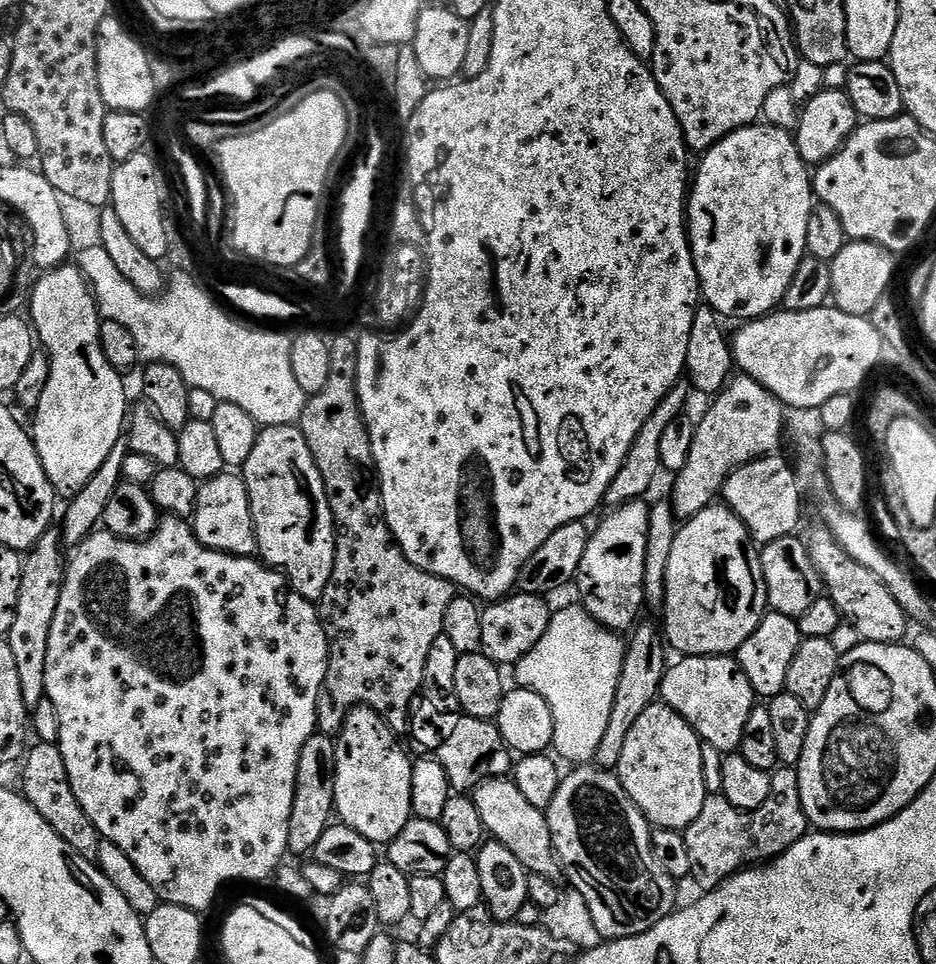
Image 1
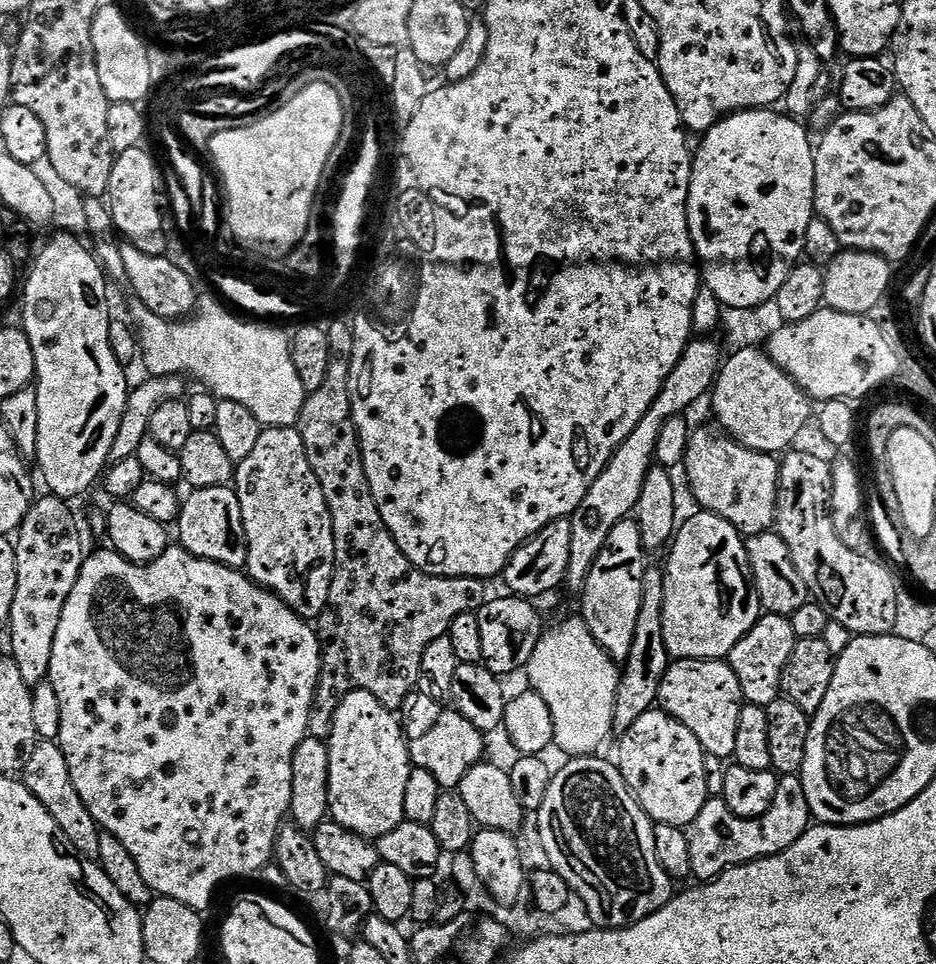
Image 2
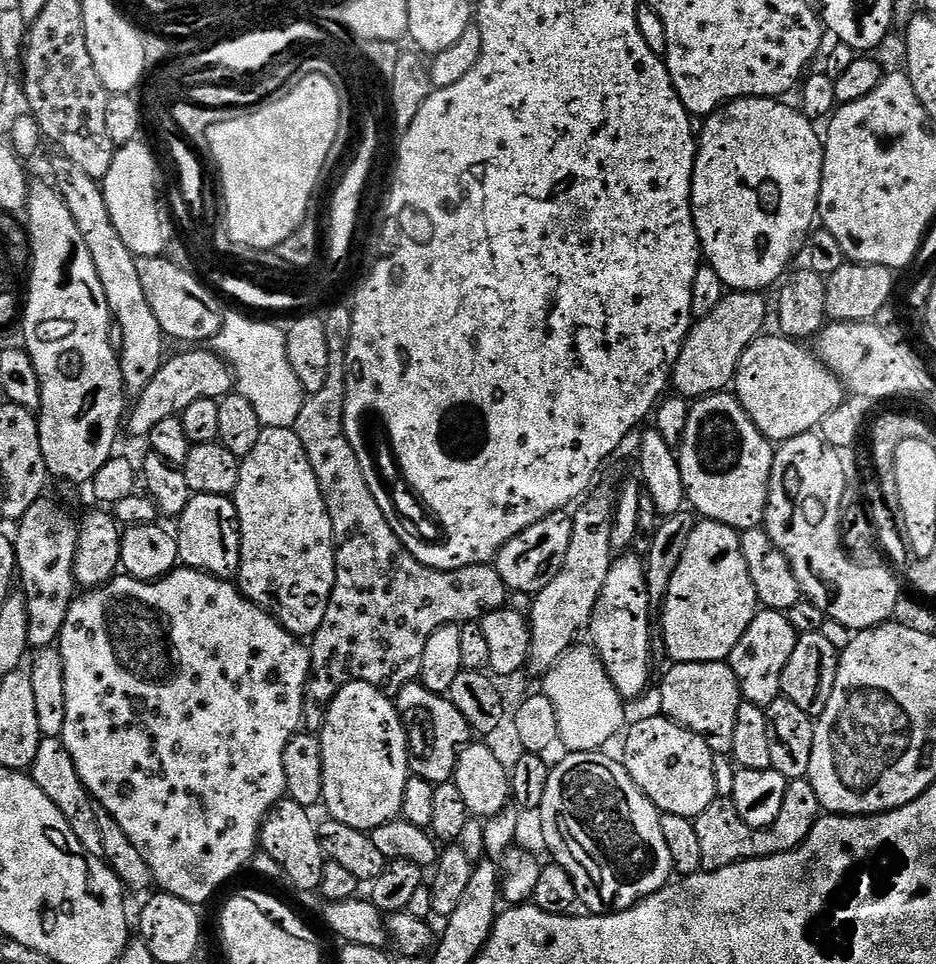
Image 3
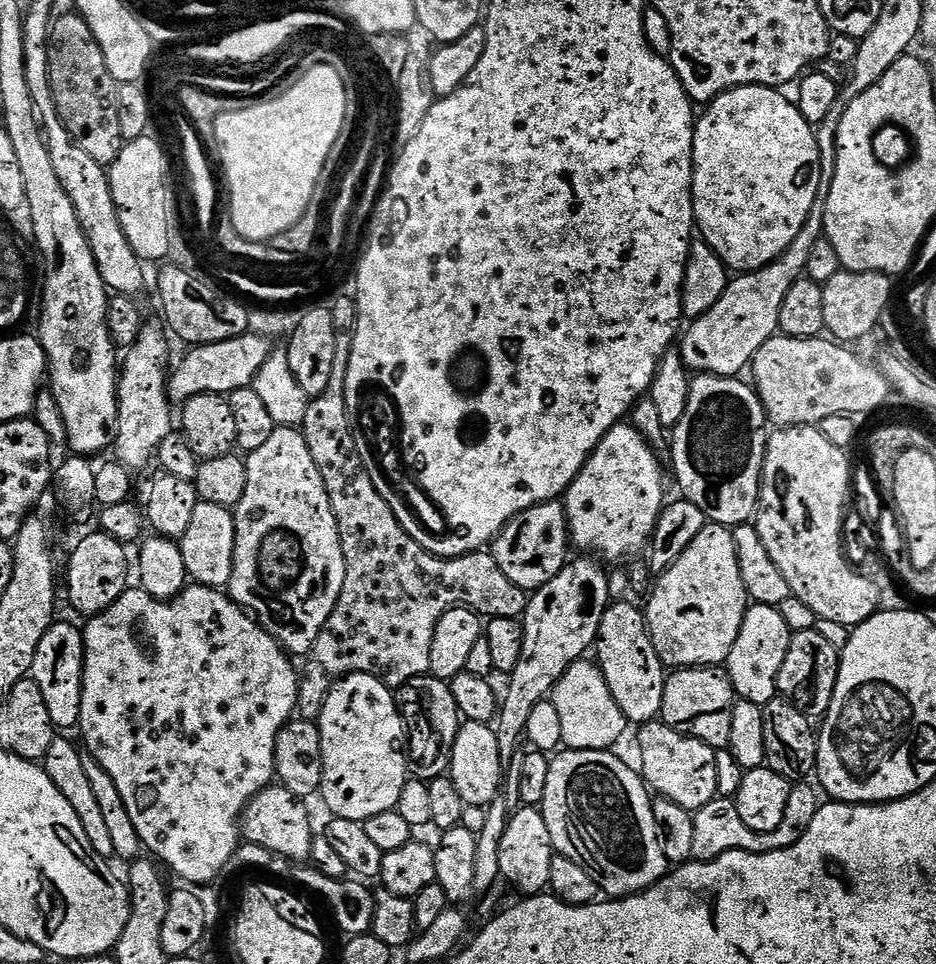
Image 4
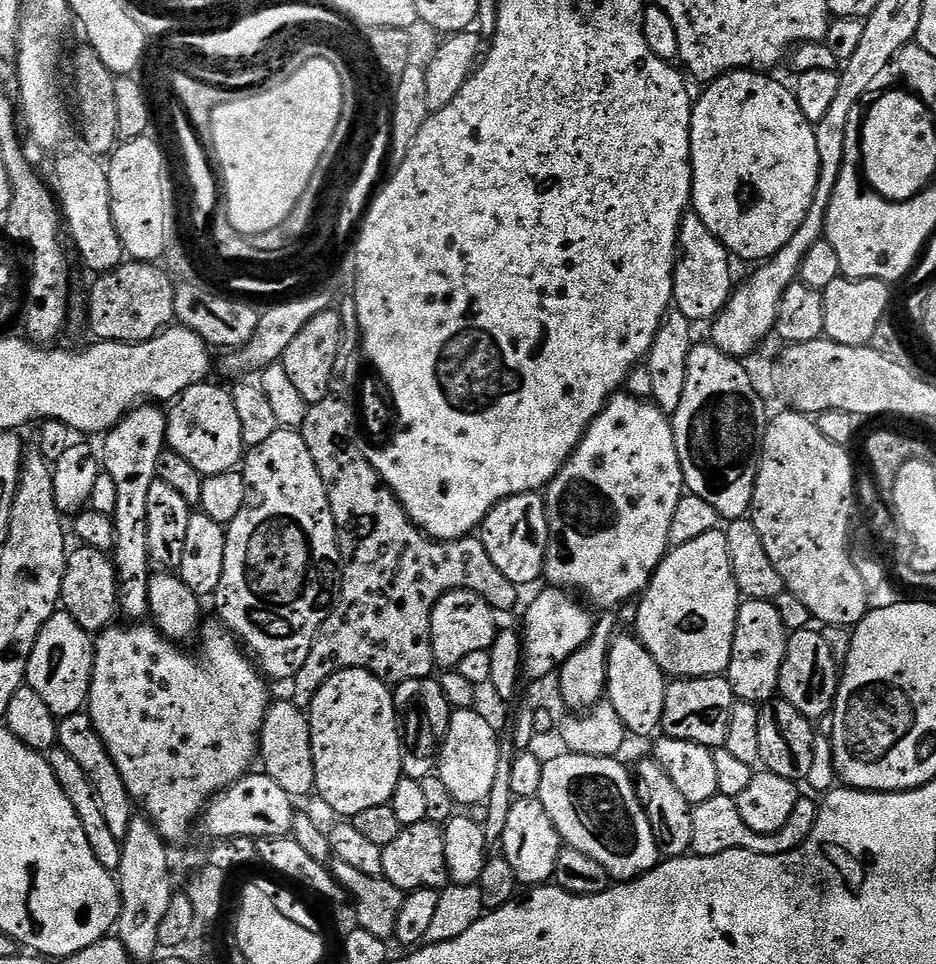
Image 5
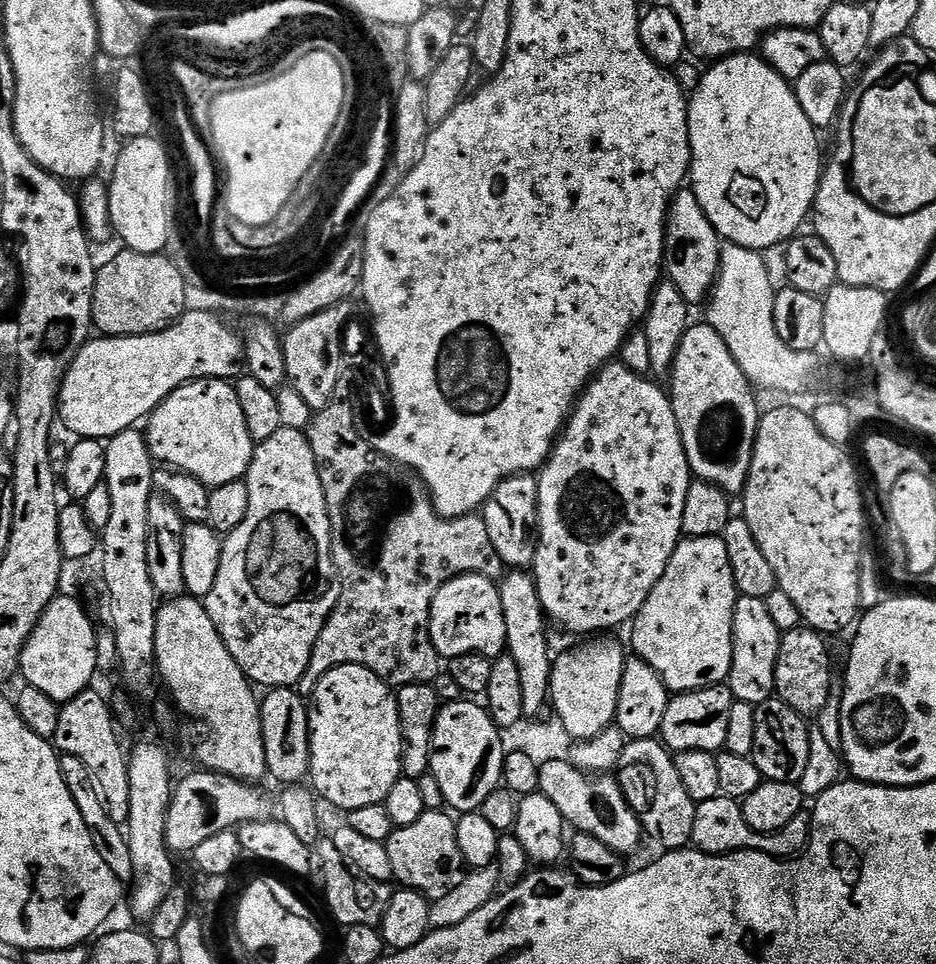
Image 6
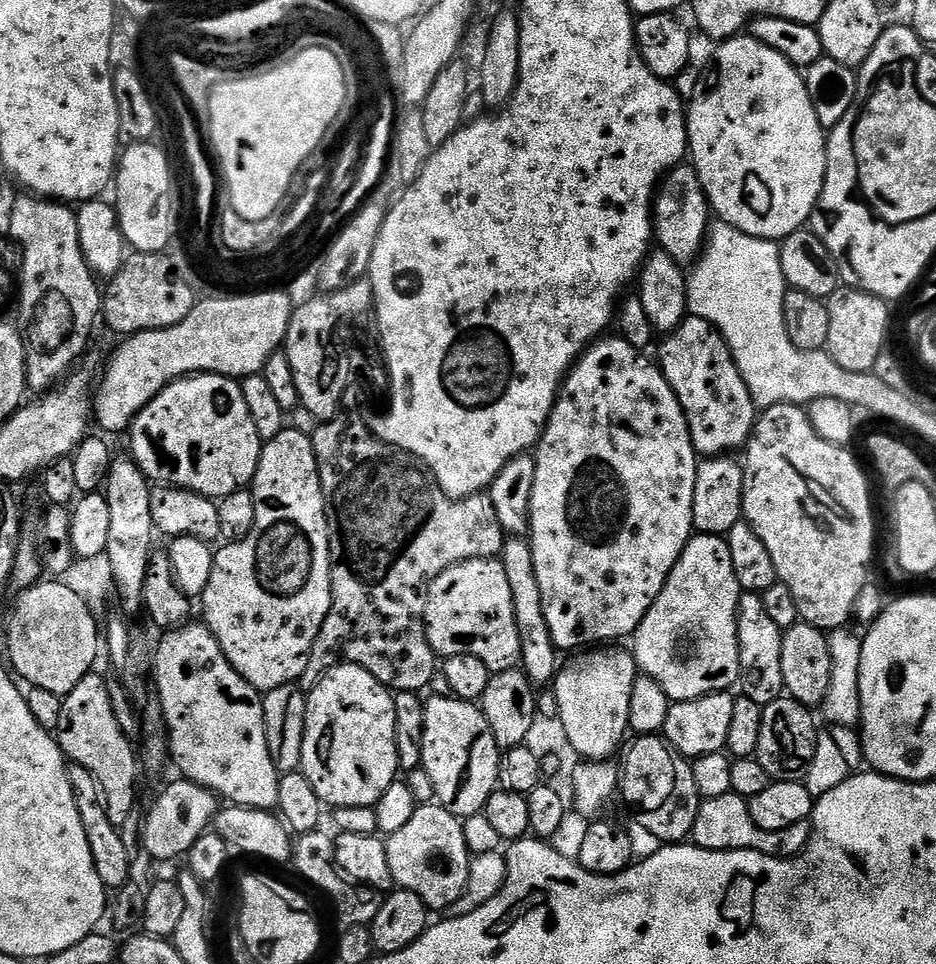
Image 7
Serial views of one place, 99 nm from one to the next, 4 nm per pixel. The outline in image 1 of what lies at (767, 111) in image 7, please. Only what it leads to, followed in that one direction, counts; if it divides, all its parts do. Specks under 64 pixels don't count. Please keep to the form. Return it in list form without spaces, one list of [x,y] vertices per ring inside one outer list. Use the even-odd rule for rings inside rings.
[[[767,122],[747,124],[739,128],[737,132],[731,132],[726,138],[722,138],[715,146],[708,149],[699,157],[700,169],[695,169],[694,179],[690,184],[690,195],[686,200],[686,227],[688,229],[688,243],[692,245],[692,261],[698,270],[700,279],[700,291],[707,307],[714,309],[716,315],[728,317],[737,322],[755,321],[760,317],[777,311],[783,305],[784,295],[794,279],[794,270],[804,260],[808,247],[806,246],[806,226],[810,222],[810,214],[814,207],[814,189],[809,165],[798,154],[795,135],[786,129],[778,129]]]

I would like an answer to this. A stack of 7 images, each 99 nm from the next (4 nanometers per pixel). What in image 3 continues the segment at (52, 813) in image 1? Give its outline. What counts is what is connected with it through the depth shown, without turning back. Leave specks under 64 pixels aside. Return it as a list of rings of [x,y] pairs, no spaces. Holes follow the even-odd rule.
[[[45,736],[38,746],[38,755],[30,769],[33,782],[46,794],[49,804],[58,806],[62,810],[62,818],[74,830],[74,838],[86,846],[90,854],[103,857],[102,850],[102,830],[98,830],[98,818],[96,817],[97,805],[94,803],[92,795],[86,790],[82,778],[78,778],[78,770],[74,770],[74,758],[70,758],[70,750],[66,750],[63,739],[58,736]]]

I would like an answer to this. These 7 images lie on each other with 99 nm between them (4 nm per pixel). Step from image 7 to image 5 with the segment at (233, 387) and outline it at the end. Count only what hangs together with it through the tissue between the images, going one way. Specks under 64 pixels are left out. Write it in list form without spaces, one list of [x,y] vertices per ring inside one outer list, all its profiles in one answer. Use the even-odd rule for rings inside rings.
[[[213,382],[194,384],[183,392],[171,405],[168,417],[167,447],[173,448],[194,470],[198,470],[203,477],[213,476],[222,472],[231,472],[243,461],[246,449],[242,442],[242,425],[238,422],[238,410],[234,410],[234,398],[227,387],[219,388]]]

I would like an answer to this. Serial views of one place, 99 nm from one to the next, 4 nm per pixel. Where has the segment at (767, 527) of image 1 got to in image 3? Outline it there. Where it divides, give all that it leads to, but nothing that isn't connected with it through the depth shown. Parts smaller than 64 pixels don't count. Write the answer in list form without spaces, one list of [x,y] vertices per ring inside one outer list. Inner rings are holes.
[[[725,390],[703,396],[691,405],[690,418],[686,418],[686,434],[678,445],[678,459],[687,503],[693,504],[691,507],[697,513],[700,511],[699,515],[705,520],[717,520],[737,530],[761,527],[768,501],[773,455],[773,441],[767,440],[758,430],[758,426],[754,426],[752,417],[741,406],[735,394]]]

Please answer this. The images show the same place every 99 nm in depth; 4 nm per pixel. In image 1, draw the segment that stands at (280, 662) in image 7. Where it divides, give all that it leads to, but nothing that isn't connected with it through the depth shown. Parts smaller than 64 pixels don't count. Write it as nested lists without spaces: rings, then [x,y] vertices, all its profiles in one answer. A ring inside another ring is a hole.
[[[296,424],[261,427],[260,437],[254,442],[254,450],[250,450],[250,458],[246,458],[244,463],[242,479],[248,491],[259,559],[268,567],[276,569],[288,581],[289,588],[303,600],[319,602],[330,582],[330,574],[334,574],[336,524],[332,520],[322,474],[314,462],[314,454],[310,454],[310,446],[306,446],[306,438],[300,427]],[[296,478],[304,480],[304,502],[298,498],[298,494],[294,494],[296,488],[292,480]]]

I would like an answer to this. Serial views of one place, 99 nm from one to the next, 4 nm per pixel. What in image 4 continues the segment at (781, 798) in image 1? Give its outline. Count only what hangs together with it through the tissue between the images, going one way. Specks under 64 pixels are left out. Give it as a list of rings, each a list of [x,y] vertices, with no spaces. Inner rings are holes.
[[[800,782],[793,787],[790,802],[786,802],[786,815],[782,818],[782,823],[778,826],[778,830],[769,832],[750,830],[750,826],[746,826],[746,822],[738,818],[738,810],[731,799],[711,800],[706,806],[698,809],[692,818],[694,822],[692,860],[707,862],[716,860],[727,852],[773,852],[794,846],[794,842],[798,842],[798,838],[802,838],[802,834],[810,830],[810,822],[814,822],[814,814],[818,814],[822,803],[821,793],[815,787],[812,789],[810,785],[808,782]]]

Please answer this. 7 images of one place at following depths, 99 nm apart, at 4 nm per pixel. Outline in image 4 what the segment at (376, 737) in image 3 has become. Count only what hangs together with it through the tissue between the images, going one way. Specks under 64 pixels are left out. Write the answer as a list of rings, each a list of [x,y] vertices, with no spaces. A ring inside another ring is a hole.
[[[355,672],[349,676],[344,676],[329,690],[328,697],[325,698],[324,705],[320,711],[318,727],[320,729],[320,737],[322,738],[322,766],[324,767],[319,795],[321,797],[324,796],[324,804],[332,811],[331,815],[338,820],[359,820],[363,822],[374,818],[374,814],[393,811],[398,802],[398,798],[402,798],[402,786],[406,786],[406,782],[410,779],[408,758],[406,755],[406,729],[404,726],[404,718],[400,714],[400,705],[396,702],[393,689],[386,687],[383,682],[370,674]]]

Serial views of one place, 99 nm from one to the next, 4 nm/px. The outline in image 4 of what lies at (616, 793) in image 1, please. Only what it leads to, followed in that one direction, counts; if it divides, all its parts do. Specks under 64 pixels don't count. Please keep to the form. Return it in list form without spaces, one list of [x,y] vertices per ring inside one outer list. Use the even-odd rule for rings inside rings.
[[[564,750],[557,760],[553,759],[550,763],[550,775],[546,778],[546,794],[542,805],[542,813],[545,818],[546,827],[550,830],[550,842],[552,843],[553,853],[557,856],[564,856],[574,863],[578,863],[592,876],[597,884],[599,891],[608,898],[619,898],[622,896],[633,896],[635,892],[645,892],[650,886],[654,886],[658,881],[664,879],[670,871],[670,865],[666,854],[662,854],[660,845],[660,835],[654,822],[654,810],[652,809],[653,797],[646,787],[641,773],[635,767],[632,768],[624,760],[619,760],[612,750],[603,752],[577,752],[575,750]]]

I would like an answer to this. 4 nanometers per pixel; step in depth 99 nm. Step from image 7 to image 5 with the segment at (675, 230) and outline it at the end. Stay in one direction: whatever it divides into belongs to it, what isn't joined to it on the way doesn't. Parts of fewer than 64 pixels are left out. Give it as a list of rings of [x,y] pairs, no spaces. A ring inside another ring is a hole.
[[[685,214],[680,223],[676,268],[672,271],[672,303],[675,311],[693,322],[711,322],[723,310],[734,291],[733,257],[726,247],[695,214]]]

